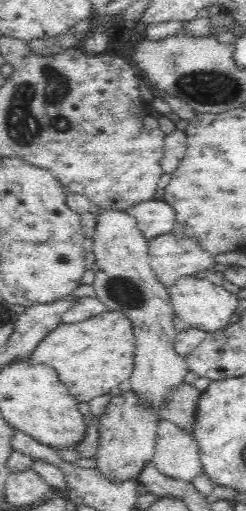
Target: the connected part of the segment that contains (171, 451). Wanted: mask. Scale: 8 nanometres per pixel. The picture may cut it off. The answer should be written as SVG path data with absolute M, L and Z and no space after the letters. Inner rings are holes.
M167 419L159 420L156 450L151 461L159 473L177 480L191 482L204 473L200 447L192 432Z

